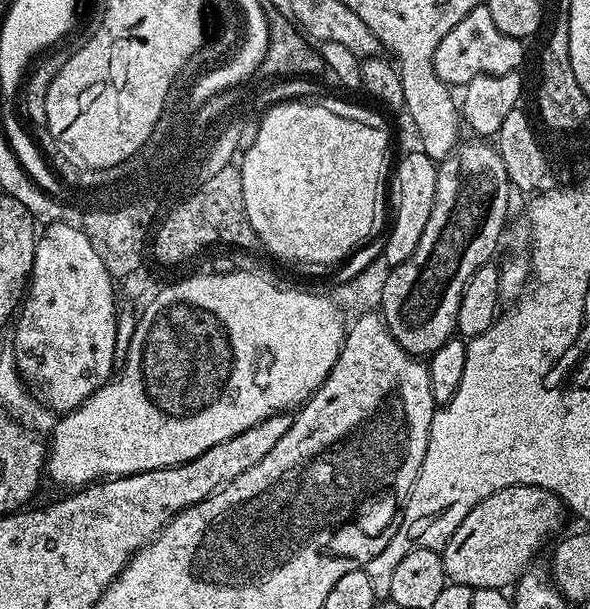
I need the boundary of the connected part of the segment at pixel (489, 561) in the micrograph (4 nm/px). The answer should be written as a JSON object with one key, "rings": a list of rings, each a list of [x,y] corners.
{"rings":[[[511,486],[486,496],[486,500],[470,508],[466,520],[458,524],[454,536],[450,536],[450,540],[442,547],[445,579],[449,583],[457,582],[463,586],[471,586],[473,590],[504,590],[511,587],[516,579],[533,565],[532,557],[543,548],[544,541],[552,537],[555,539],[561,533],[559,530],[564,522],[564,514],[566,515],[564,503],[541,486]]]}

